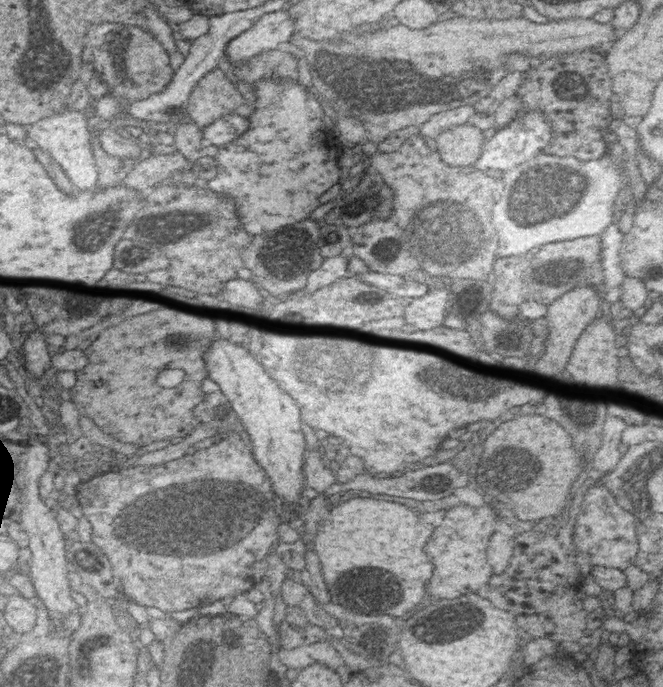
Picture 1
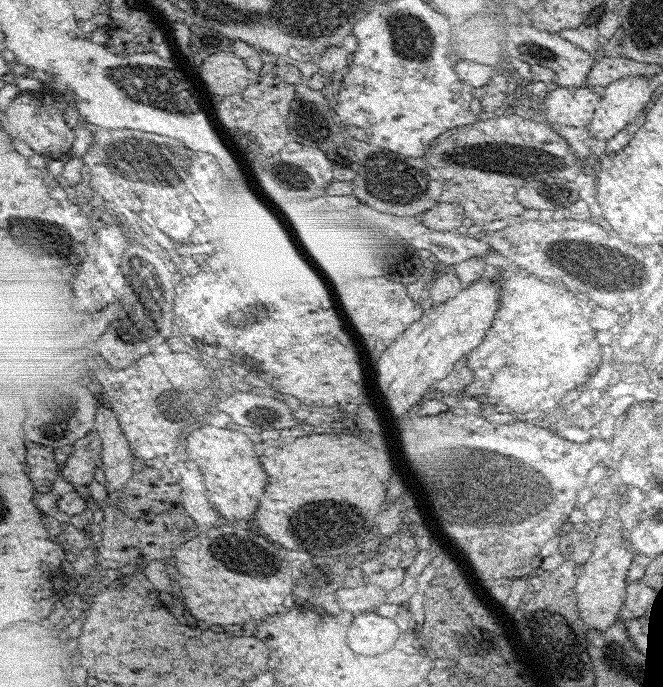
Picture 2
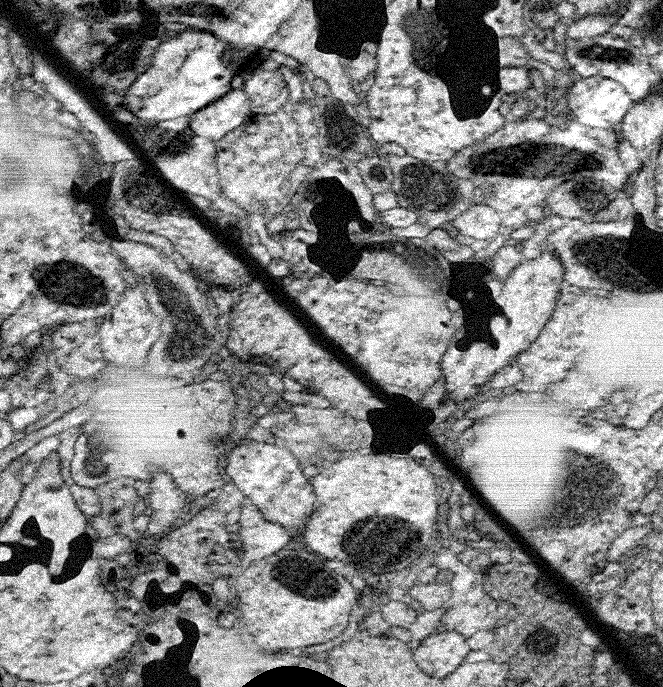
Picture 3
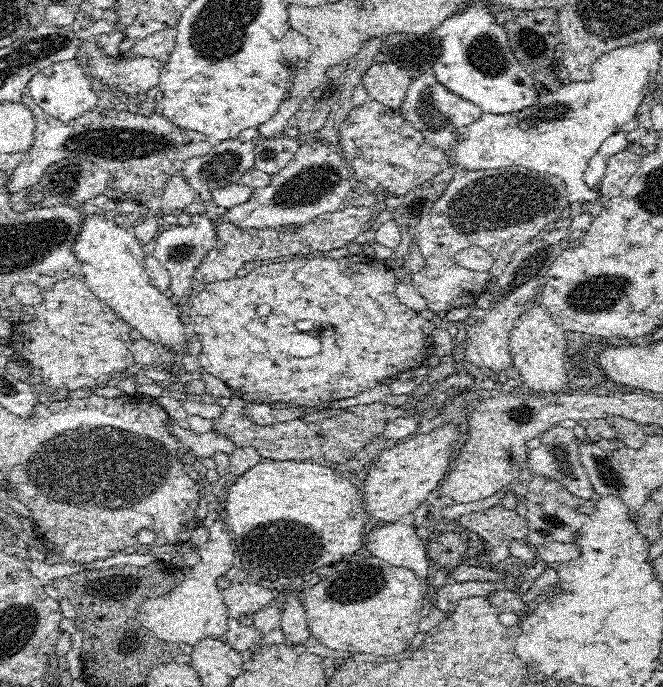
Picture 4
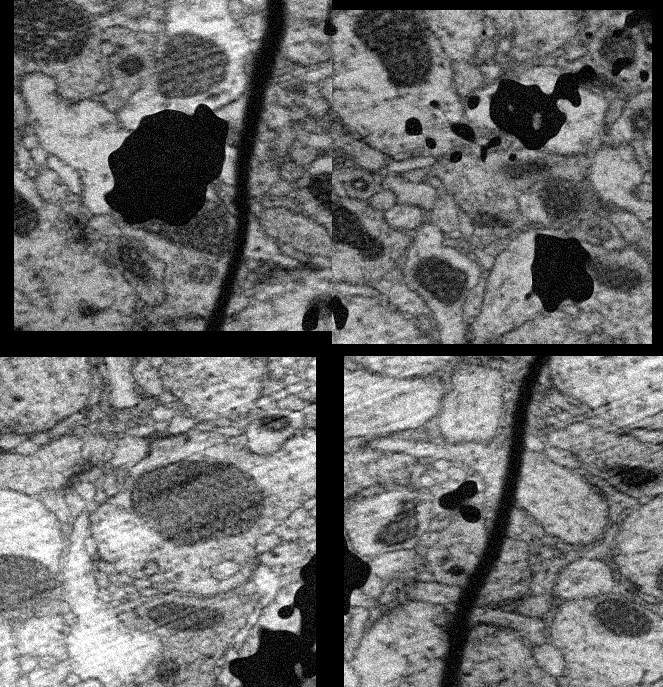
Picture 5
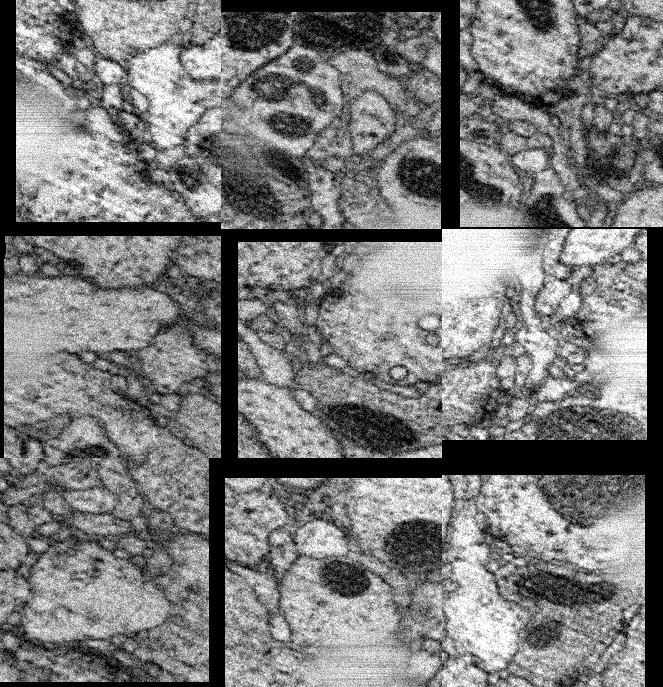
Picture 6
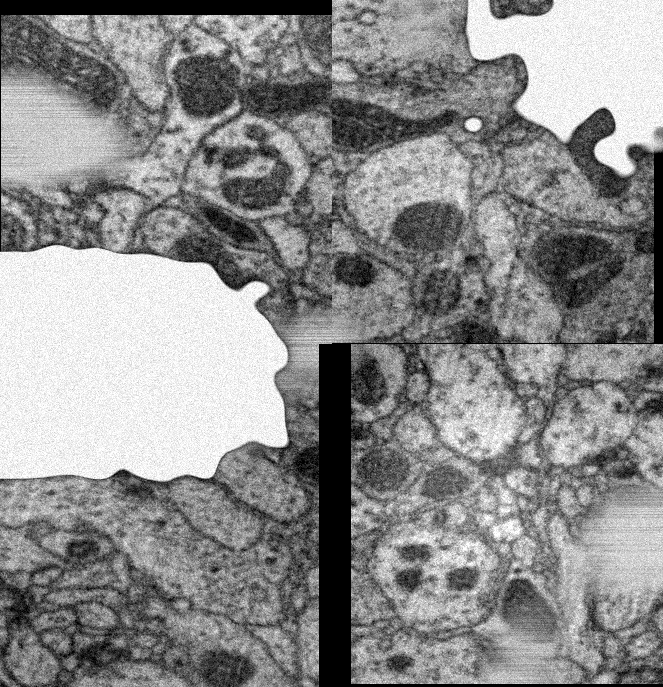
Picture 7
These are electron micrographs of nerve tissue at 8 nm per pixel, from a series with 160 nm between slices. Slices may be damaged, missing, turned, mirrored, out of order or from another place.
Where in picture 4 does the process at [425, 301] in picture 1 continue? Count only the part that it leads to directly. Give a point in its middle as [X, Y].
[558, 136]

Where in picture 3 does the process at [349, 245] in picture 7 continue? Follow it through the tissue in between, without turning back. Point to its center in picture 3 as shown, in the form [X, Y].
[259, 540]

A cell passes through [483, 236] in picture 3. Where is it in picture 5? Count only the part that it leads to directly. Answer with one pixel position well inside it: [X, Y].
[445, 214]

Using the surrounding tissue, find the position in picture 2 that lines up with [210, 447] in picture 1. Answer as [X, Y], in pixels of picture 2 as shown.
[453, 415]

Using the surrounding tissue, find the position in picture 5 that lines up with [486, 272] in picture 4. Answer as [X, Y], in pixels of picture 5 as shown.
[191, 283]

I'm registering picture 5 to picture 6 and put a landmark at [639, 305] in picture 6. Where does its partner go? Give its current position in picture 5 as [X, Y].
[236, 363]

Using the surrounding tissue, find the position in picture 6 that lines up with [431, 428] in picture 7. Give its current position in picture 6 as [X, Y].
[481, 46]

